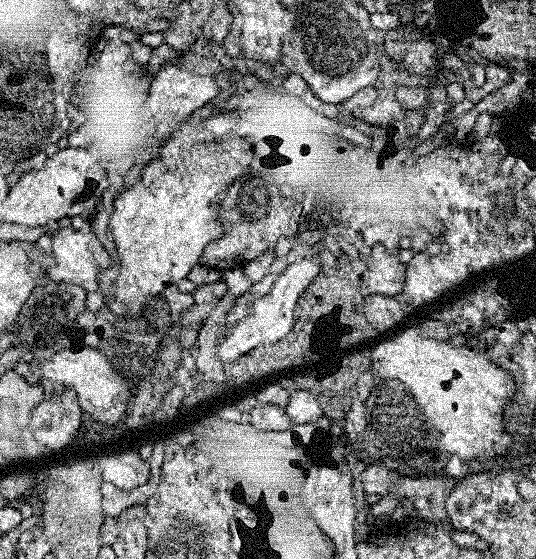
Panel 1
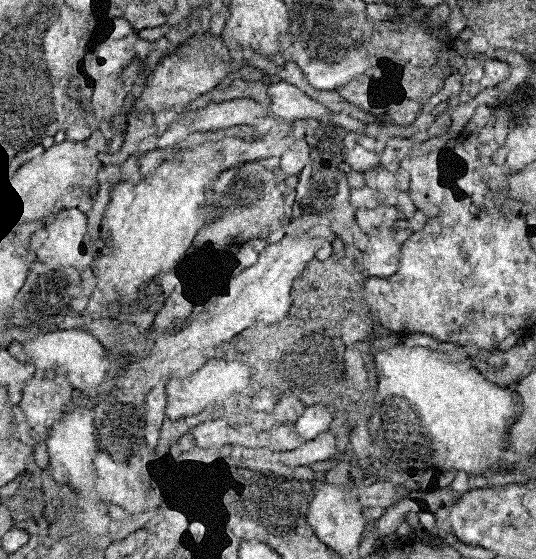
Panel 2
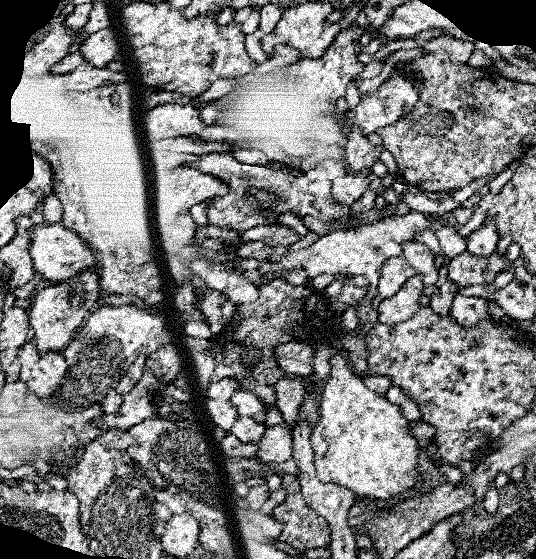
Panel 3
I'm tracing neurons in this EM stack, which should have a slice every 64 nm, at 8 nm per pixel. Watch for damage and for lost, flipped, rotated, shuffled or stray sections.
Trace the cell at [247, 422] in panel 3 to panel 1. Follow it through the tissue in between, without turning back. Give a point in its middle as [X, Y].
[304, 408]

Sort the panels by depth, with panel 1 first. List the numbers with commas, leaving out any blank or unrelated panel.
1, 2, 3

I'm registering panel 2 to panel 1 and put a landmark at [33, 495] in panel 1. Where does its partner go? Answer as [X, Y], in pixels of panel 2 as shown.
[41, 516]

